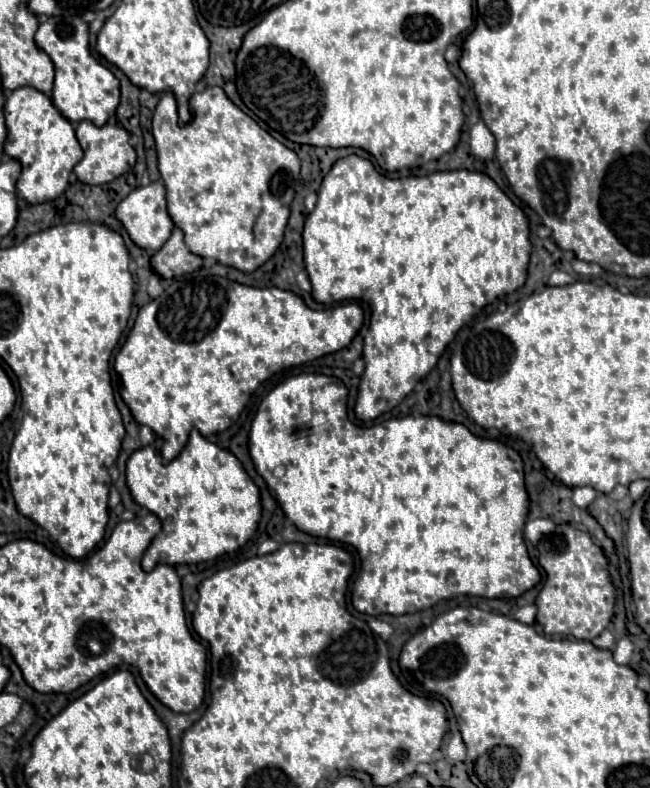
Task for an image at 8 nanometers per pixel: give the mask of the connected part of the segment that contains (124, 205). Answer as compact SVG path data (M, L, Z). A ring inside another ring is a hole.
M161 180L151 182L149 186L141 186L135 188L127 198L123 198L119 202L119 206L115 208L115 216L117 220L123 224L123 228L127 230L129 238L143 250L151 250L157 252L171 236L173 232L173 222L167 214L167 202L165 202L165 186Z

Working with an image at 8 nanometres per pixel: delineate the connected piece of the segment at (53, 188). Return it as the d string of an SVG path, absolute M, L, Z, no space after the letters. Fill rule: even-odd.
M29 86L17 88L9 94L5 102L5 124L5 154L21 162L17 196L27 204L43 204L59 198L69 184L73 166L83 158L83 150L75 138L73 124L57 112L49 96Z

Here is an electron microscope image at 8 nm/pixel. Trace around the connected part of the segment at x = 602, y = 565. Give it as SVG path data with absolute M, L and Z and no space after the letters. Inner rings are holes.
M561 524L537 544L537 550L537 560L547 574L547 580L535 598L535 622L541 624L549 636L559 634L563 638L571 636L587 642L597 638L611 622L615 588L609 582L607 560L593 544L593 538L575 526Z

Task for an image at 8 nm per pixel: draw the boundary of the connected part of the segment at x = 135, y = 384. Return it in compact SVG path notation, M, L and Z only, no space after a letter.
M195 272L195 274L187 274L183 278L177 278L159 298L151 300L149 304L145 304L139 310L135 326L131 328L125 344L121 346L121 350L115 356L113 368L121 376L121 398L123 398L123 402L129 406L133 418L141 426L149 426L159 438L163 438L161 458L163 458L163 464L169 464L183 450L183 446L185 446L185 442L189 438L189 432L193 428L197 428L203 436L209 436L209 434L225 430L233 420L239 418L239 414L245 408L247 400L251 398L251 394L257 390L257 386L261 382L265 382L267 378L271 378L279 370L285 370L285 368L291 368L291 366L299 366L299 364L305 364L309 360L315 360L315 358L321 358L325 354L333 354L333 352L345 348L353 340L353 336L361 328L361 324L363 324L363 310L361 310L361 306L357 306L353 302L339 304L339 306L327 308L327 310L311 310L311 308L305 306L305 302L299 296L295 296L293 292L287 292L287 290L279 290L279 288L251 288L251 286L243 286L243 284L231 282L227 278L221 278L221 276L205 276L205 274L197 274Z

